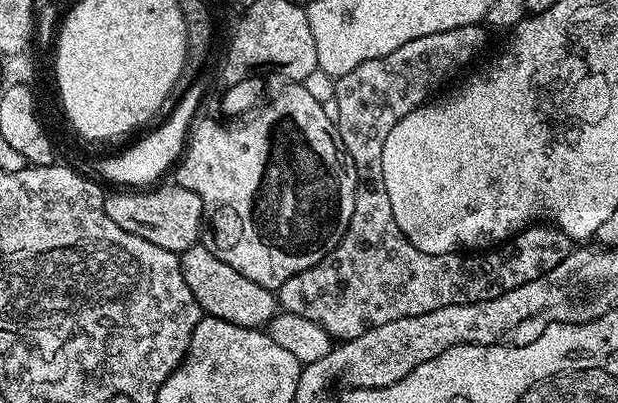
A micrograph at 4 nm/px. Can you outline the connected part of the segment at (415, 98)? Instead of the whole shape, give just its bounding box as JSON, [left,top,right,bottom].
[279,23,575,342]

